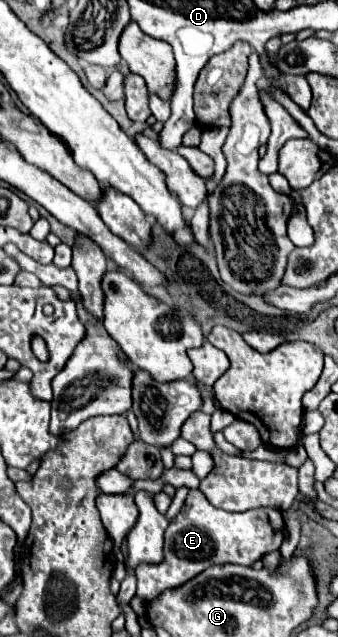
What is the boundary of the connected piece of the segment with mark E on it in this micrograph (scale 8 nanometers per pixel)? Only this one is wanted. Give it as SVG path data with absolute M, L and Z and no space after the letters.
M189 490L181 512L169 522L169 528L165 530L163 560L159 564L141 562L135 568L137 596L141 600L149 600L151 596L157 596L163 588L181 586L181 582L195 578L195 574L213 564L231 562L251 566L265 554L279 550L283 542L283 528L285 524L279 510L257 508L247 512L225 512L207 502L201 490Z

